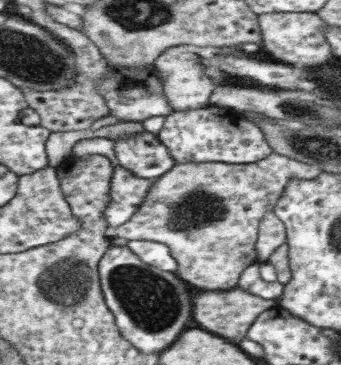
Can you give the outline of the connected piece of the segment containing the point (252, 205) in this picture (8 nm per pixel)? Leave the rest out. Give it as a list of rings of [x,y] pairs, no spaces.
[[[276,151],[256,164],[227,164],[218,161],[177,163],[157,177],[138,212],[126,224],[110,226],[108,234],[111,238],[140,241],[159,241],[169,247],[172,257],[180,262],[179,278],[195,285],[200,290],[231,290],[236,287],[240,271],[245,271],[254,263],[254,239],[259,236],[258,225],[267,213],[277,207],[282,192],[290,180],[316,179],[322,172],[322,165],[298,161],[286,157]]]

